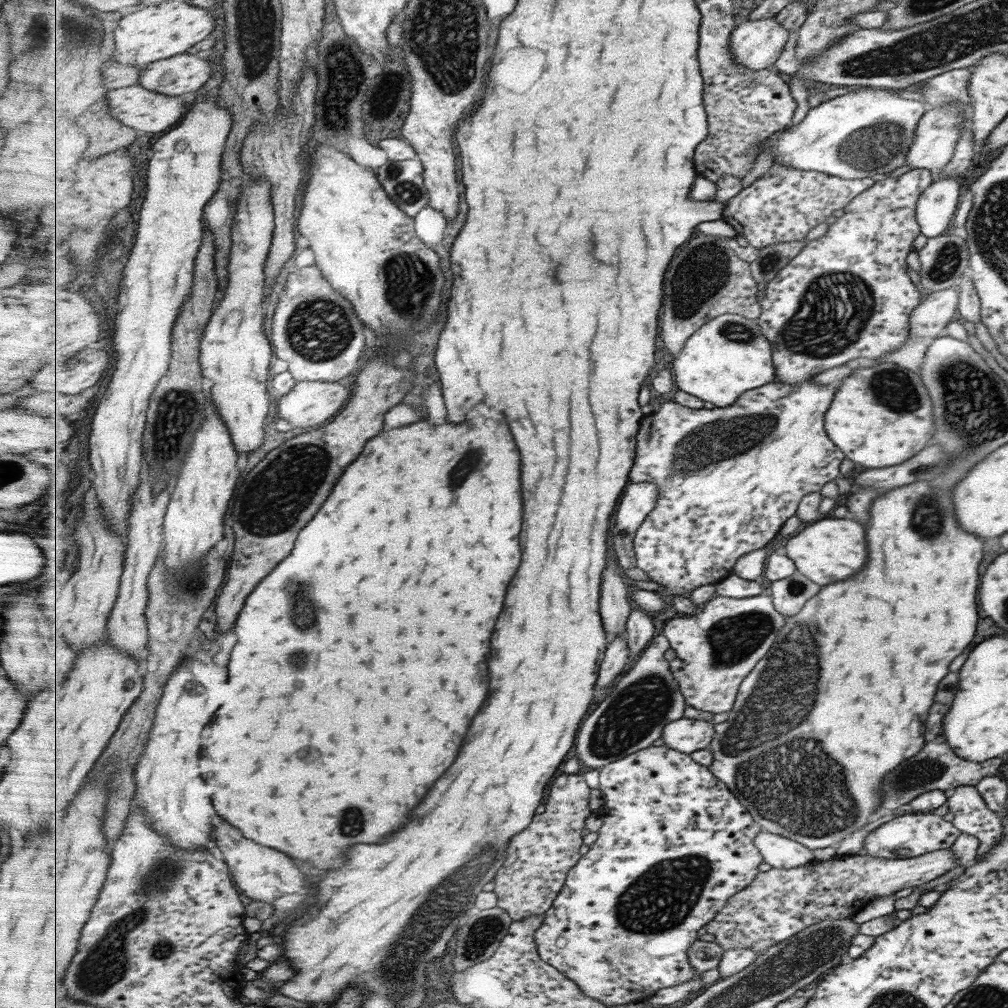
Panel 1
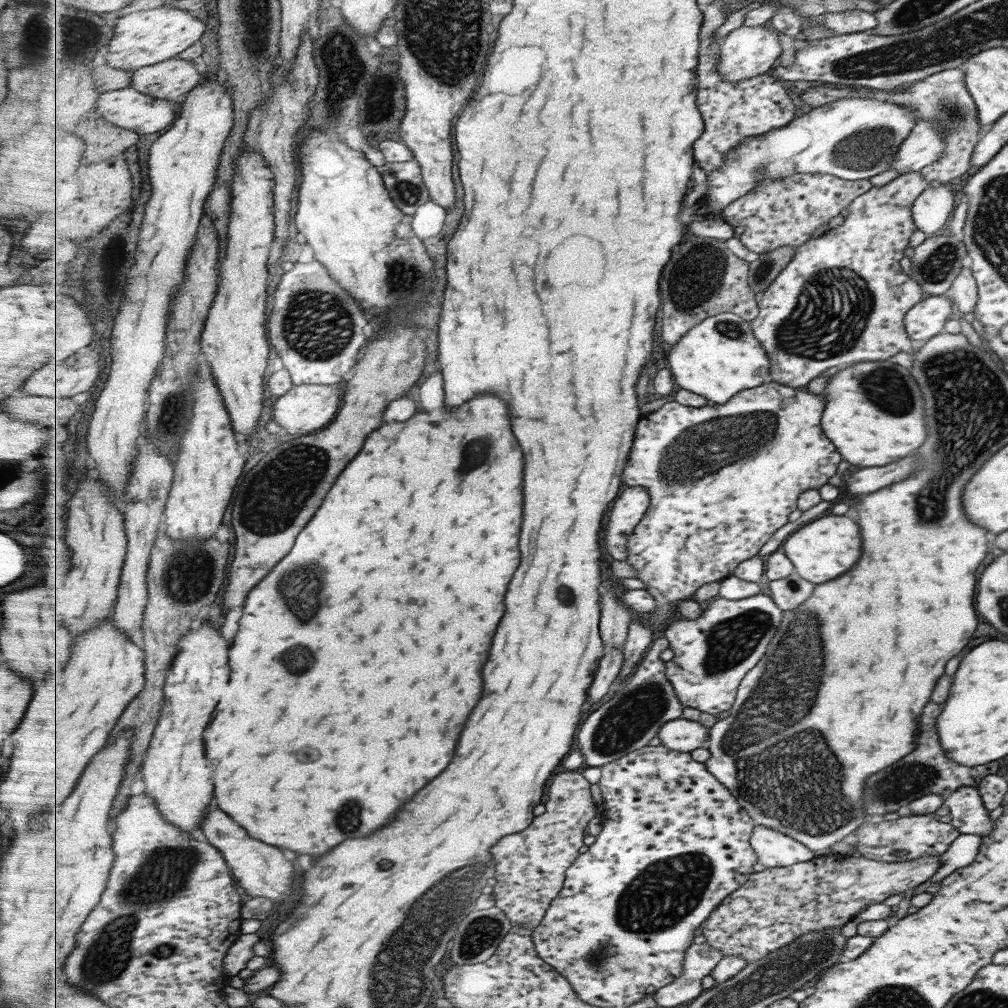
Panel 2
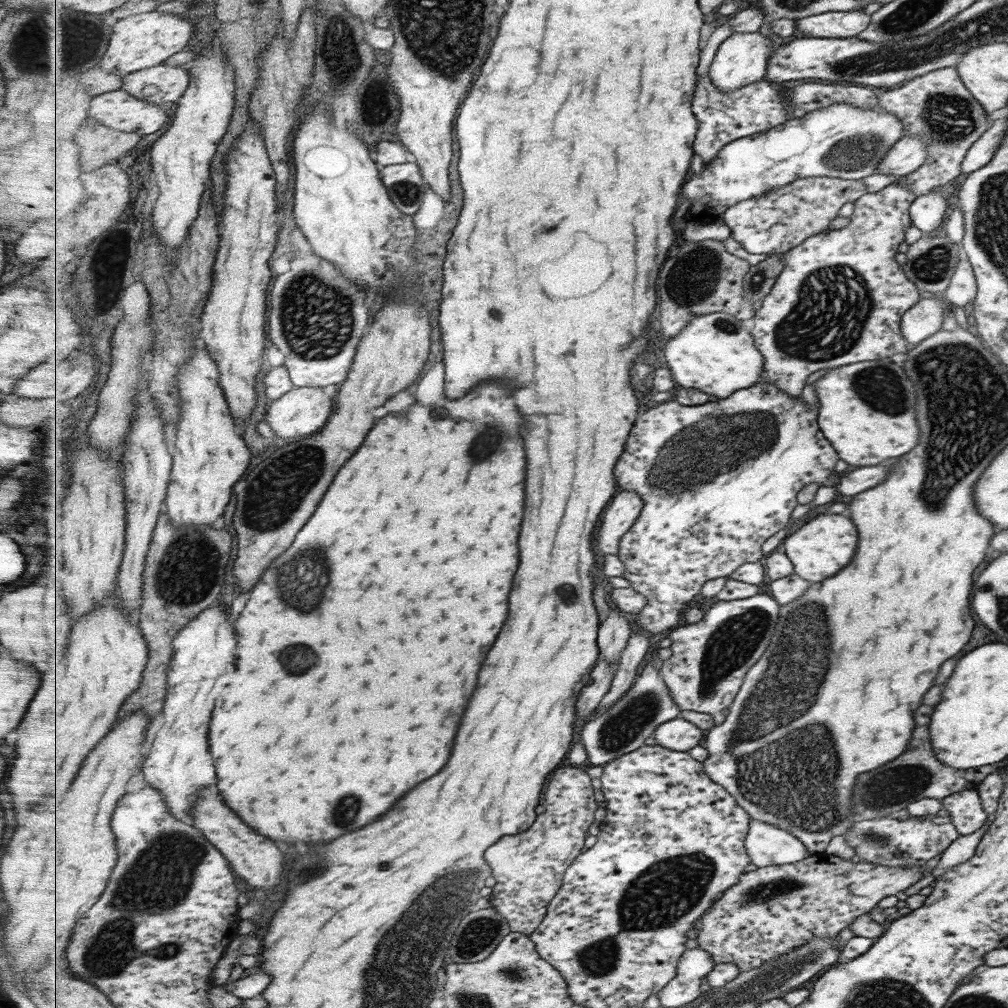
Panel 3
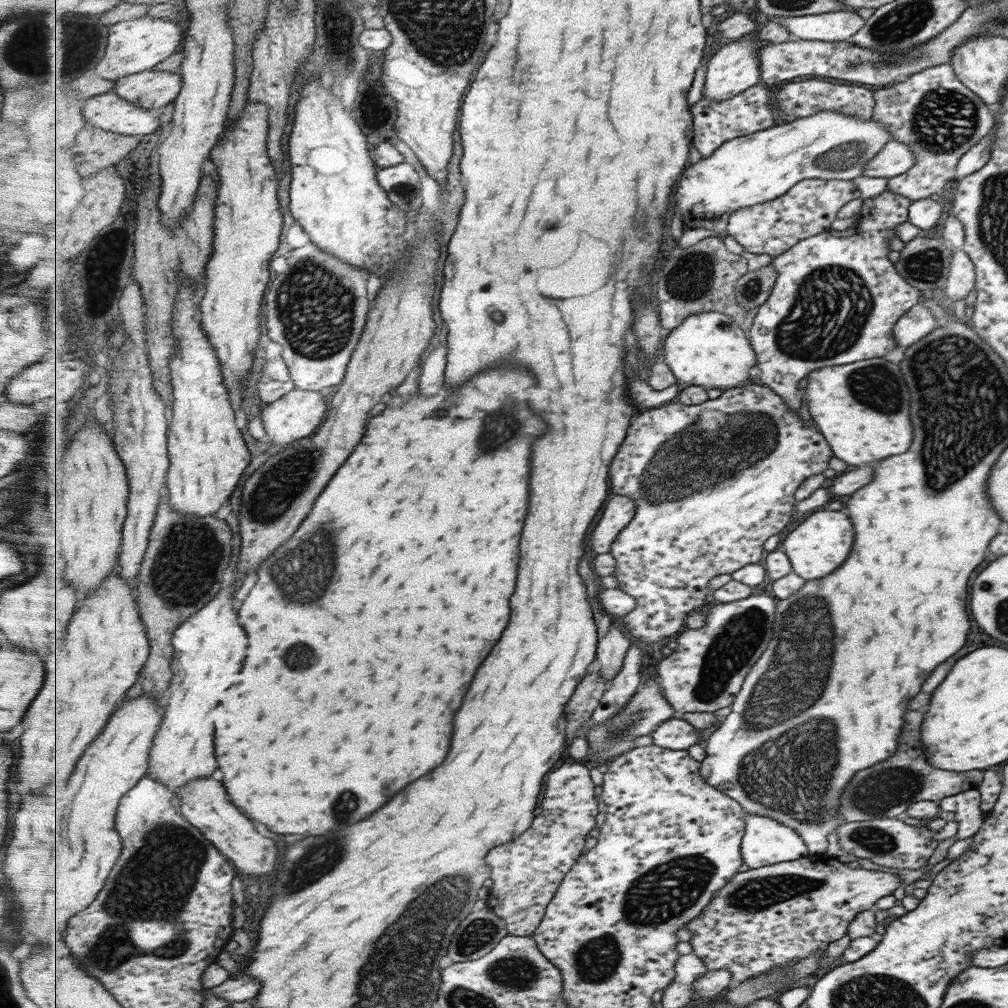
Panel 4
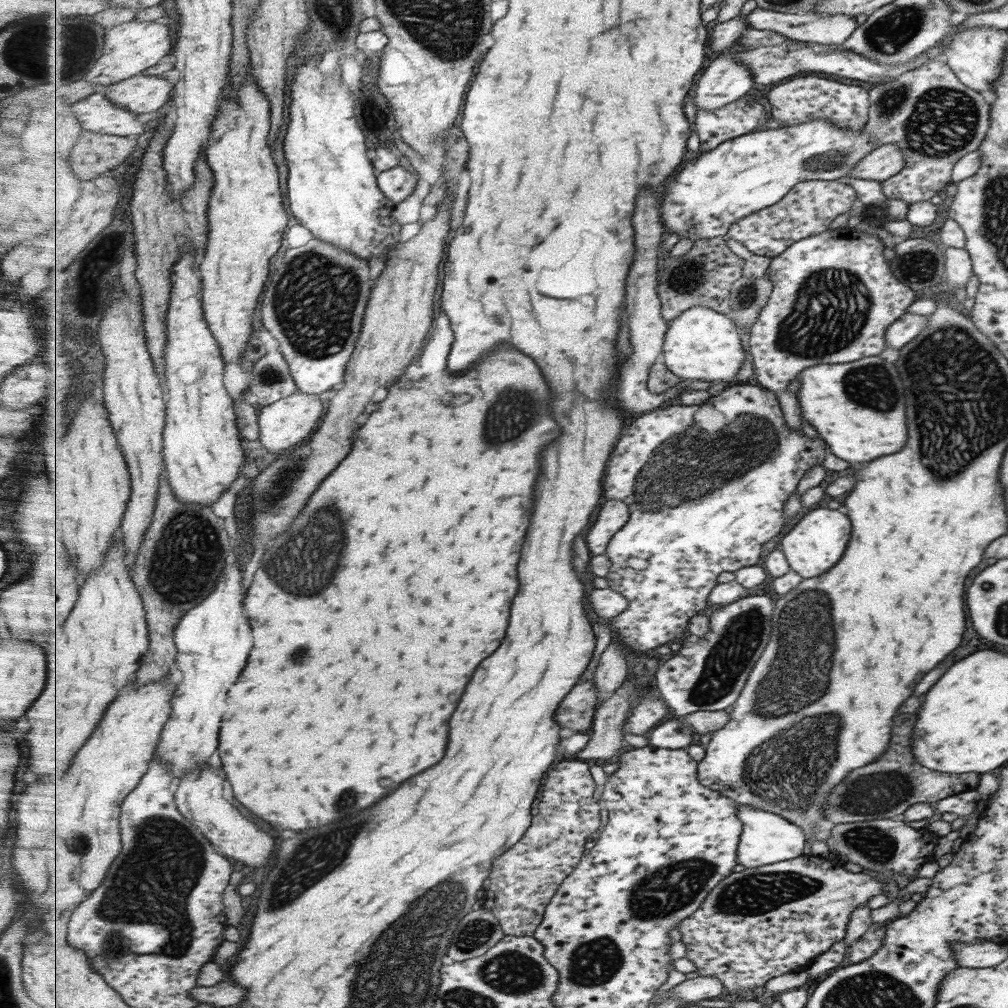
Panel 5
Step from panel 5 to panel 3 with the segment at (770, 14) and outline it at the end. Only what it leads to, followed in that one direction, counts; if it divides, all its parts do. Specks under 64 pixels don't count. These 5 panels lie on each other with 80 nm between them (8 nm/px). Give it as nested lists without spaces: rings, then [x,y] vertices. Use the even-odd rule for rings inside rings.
[[[861,11],[824,12],[796,20],[796,28],[812,38],[853,38],[869,24],[870,16]]]

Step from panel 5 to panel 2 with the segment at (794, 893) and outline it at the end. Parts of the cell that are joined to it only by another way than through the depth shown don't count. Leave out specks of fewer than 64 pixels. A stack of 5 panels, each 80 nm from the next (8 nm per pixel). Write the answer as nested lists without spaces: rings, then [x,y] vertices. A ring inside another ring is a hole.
[[[858,855],[814,857],[810,861],[796,865],[769,868],[754,872],[751,878],[739,889],[725,898],[709,915],[707,921],[700,926],[706,943],[716,948],[724,956],[738,954],[747,962],[757,962],[767,955],[795,942],[800,936],[805,936],[814,930],[824,928],[840,928],[853,917],[864,912],[866,906],[874,902],[882,902],[888,896],[903,893],[907,888],[913,888],[925,882],[940,865],[939,857],[922,857],[907,862],[883,862],[865,859]]]

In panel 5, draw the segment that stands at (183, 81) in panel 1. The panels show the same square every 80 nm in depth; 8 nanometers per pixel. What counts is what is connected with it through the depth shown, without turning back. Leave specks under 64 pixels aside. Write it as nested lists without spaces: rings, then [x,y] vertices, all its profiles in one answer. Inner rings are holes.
[[[139,74],[109,85],[103,92],[117,106],[131,110],[135,114],[147,114],[165,106],[167,100],[173,100],[174,90],[175,84],[165,78]]]

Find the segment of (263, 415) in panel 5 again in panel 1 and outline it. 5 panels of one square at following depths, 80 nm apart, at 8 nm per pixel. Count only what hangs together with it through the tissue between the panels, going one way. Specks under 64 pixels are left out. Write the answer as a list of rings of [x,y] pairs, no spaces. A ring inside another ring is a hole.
[[[301,381],[291,392],[277,399],[278,414],[283,420],[293,424],[293,428],[313,428],[329,423],[352,397],[352,389],[339,382]]]

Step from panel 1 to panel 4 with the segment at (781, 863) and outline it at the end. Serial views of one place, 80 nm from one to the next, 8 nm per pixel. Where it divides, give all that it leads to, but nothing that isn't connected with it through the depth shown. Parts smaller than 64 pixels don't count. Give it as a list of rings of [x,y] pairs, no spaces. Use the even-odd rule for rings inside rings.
[[[748,813],[746,833],[742,842],[744,863],[751,869],[757,869],[787,861],[796,861],[810,855],[810,850],[798,830],[769,815]]]

